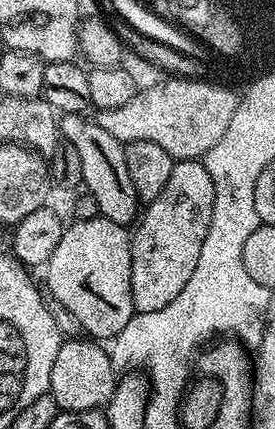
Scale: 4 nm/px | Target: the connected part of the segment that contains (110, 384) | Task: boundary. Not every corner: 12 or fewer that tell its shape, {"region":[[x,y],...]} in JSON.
{"region":[[62,341],[48,393],[61,412],[101,410],[118,377],[104,345]]}

